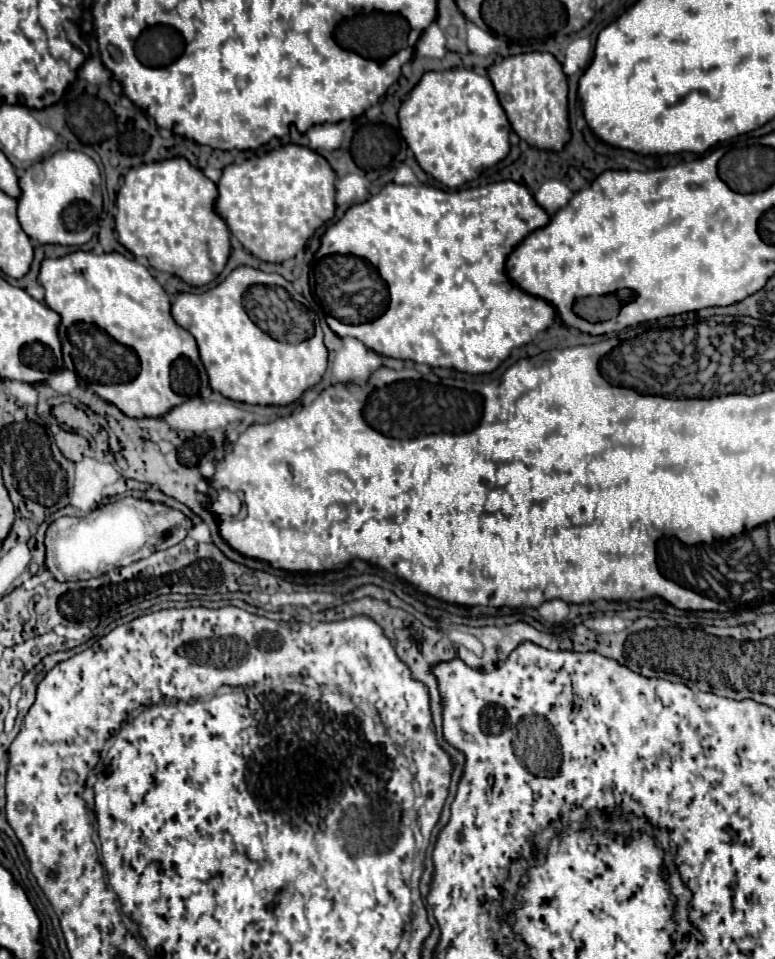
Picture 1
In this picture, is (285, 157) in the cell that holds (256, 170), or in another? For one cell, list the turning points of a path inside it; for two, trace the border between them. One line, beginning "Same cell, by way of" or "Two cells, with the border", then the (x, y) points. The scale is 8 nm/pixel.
Same cell, by way of (275, 158)

